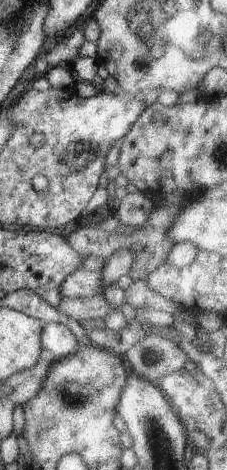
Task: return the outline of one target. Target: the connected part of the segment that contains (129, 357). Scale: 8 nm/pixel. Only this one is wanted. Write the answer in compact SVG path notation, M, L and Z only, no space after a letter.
M151 334L131 346L123 355L129 372L158 385L163 377L179 371L188 362L187 354L171 339Z

